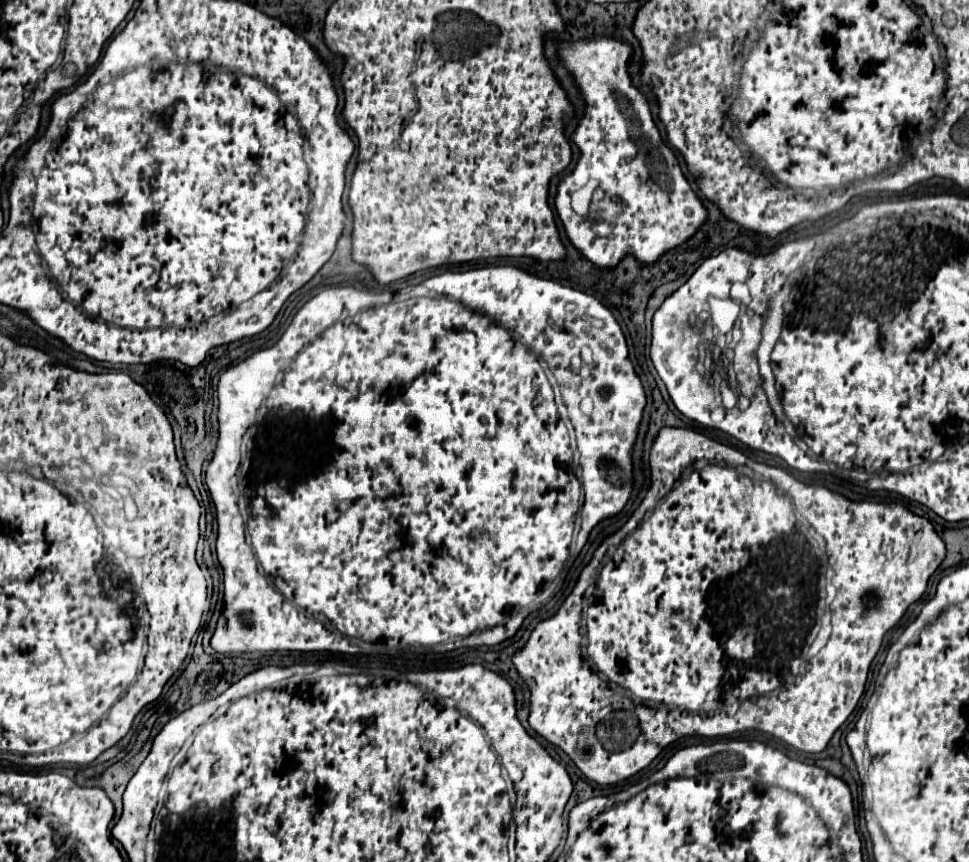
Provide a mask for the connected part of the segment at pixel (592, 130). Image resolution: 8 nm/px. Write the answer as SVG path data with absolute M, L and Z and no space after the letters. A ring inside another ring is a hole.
M591 37L577 41L555 39L555 43L559 59L573 75L585 103L583 117L579 119L577 129L571 133L571 139L579 147L581 155L571 175L559 181L559 189L555 195L555 209L563 223L567 239L581 253L581 257L585 257L597 269L615 269L627 255L631 255L641 267L649 267L657 263L667 251L683 245L693 233L697 233L697 229L701 229L701 225L705 225L707 221L707 209L703 207L703 201L697 197L697 193L691 189L675 153L671 153L671 149L663 143L661 133L653 121L649 99L629 77L629 59L633 57L633 47L617 37ZM589 179L599 179L601 187L593 193L589 215L579 217L571 209L571 193L583 187Z

